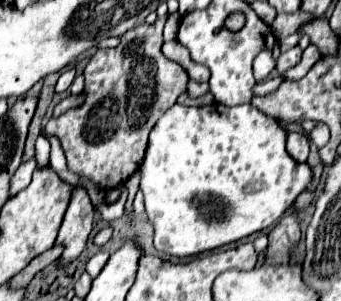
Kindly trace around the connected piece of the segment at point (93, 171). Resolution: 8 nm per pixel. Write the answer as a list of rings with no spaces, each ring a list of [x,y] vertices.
[[[158,17],[154,25],[138,25],[130,29],[118,47],[112,49],[98,49],[84,69],[86,77],[86,99],[80,107],[66,111],[64,115],[50,119],[44,133],[54,133],[60,137],[66,163],[72,173],[78,173],[84,179],[90,179],[100,191],[116,189],[120,183],[126,183],[130,175],[140,169],[140,161],[144,159],[148,133],[156,125],[156,121],[166,113],[168,107],[176,103],[176,99],[186,93],[188,87],[188,73],[162,53],[162,29],[166,17]]]

